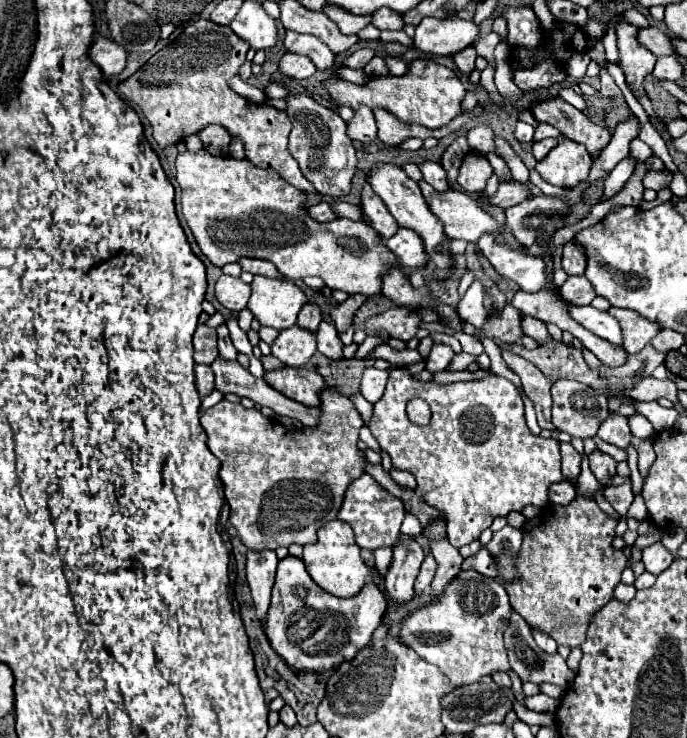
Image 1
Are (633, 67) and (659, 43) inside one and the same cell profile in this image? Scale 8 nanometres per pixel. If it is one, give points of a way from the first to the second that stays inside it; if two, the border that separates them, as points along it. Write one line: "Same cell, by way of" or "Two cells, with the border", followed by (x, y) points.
Two cells, with the border (639, 26), (636, 39), (640, 42), (640, 45), (642, 47), (648, 49), (648, 51), (656, 55), (657, 58)

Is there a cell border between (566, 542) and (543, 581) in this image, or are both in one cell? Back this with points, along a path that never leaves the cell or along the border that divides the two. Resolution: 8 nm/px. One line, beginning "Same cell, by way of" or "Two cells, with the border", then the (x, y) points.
Same cell, by way of (556, 562)

